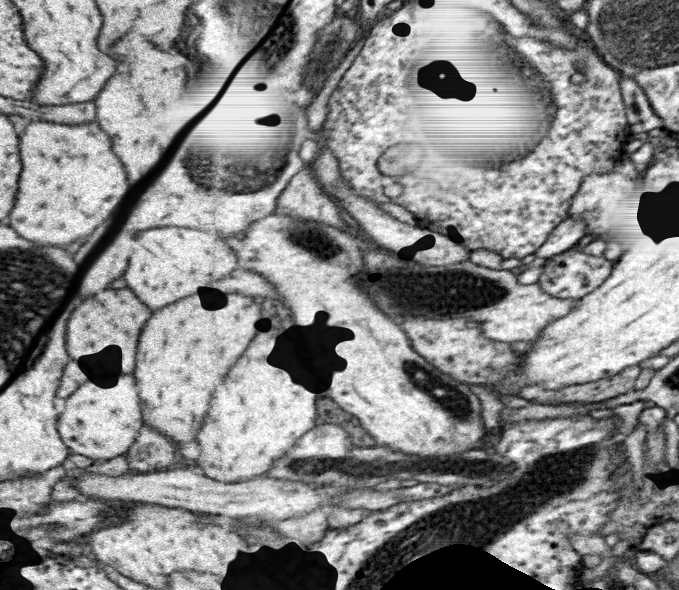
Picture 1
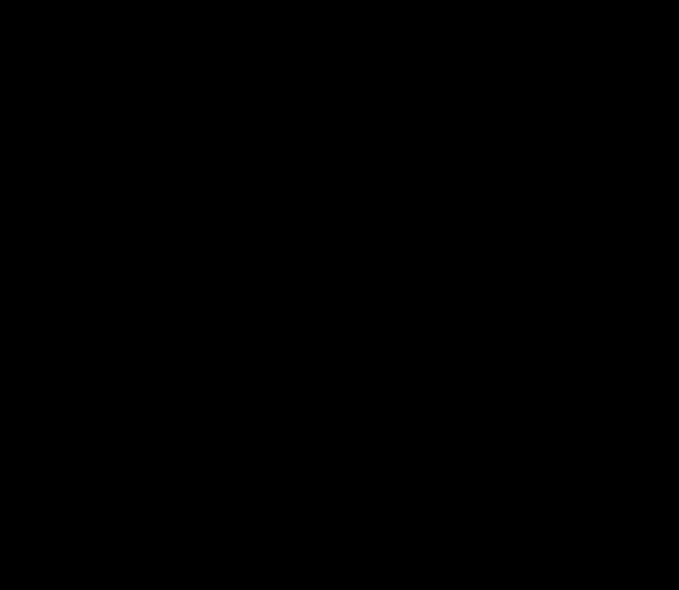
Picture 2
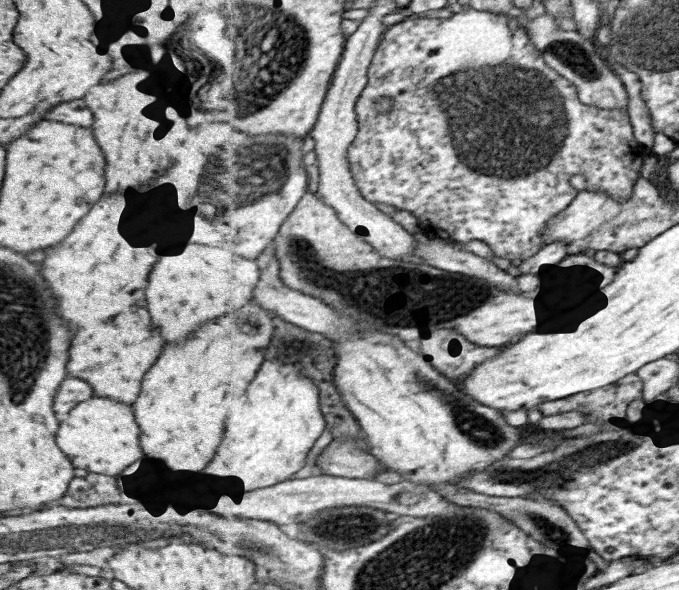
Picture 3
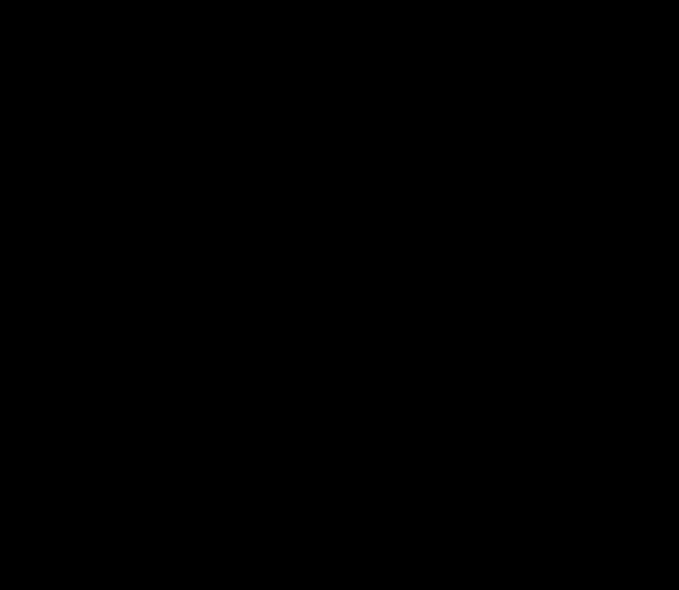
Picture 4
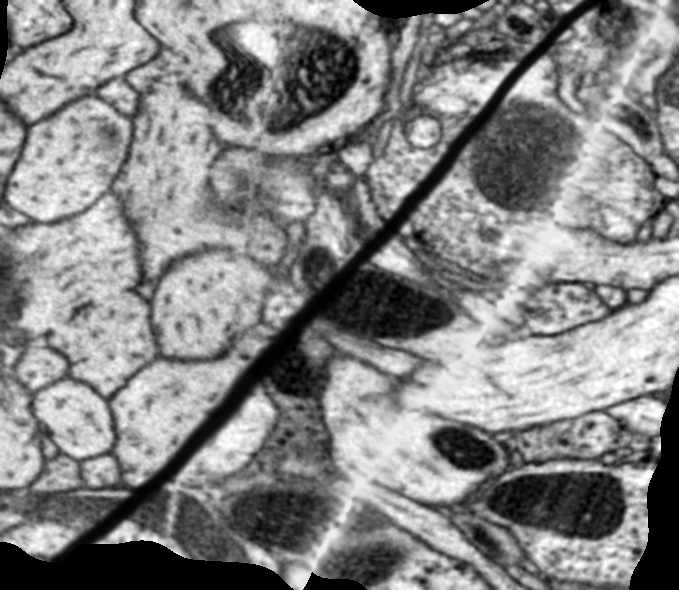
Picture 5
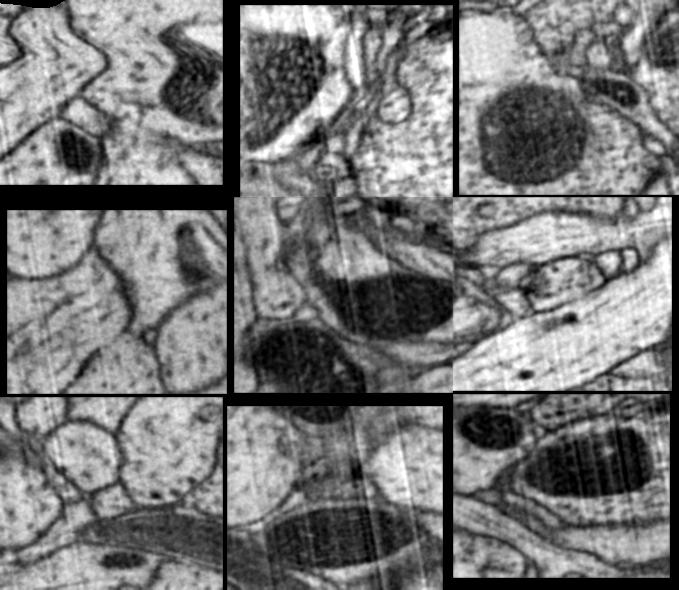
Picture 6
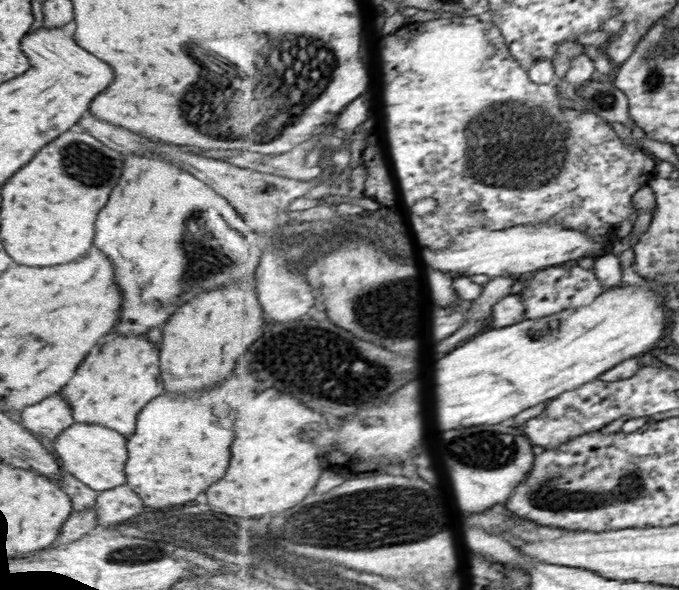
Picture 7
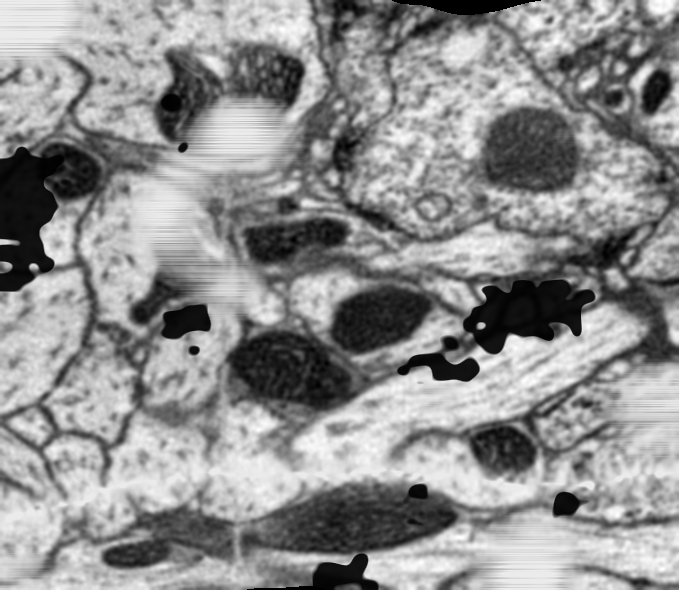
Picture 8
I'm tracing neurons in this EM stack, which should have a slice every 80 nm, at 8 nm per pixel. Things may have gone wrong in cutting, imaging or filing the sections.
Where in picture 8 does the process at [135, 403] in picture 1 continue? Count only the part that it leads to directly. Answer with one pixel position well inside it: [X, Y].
[76, 461]

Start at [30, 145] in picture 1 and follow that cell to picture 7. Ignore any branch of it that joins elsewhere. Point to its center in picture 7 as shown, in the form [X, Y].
[48, 210]

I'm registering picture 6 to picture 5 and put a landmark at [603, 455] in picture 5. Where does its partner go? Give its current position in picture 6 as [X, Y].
[619, 407]

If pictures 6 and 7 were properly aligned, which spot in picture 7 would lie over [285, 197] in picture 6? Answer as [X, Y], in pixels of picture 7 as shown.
[298, 194]

